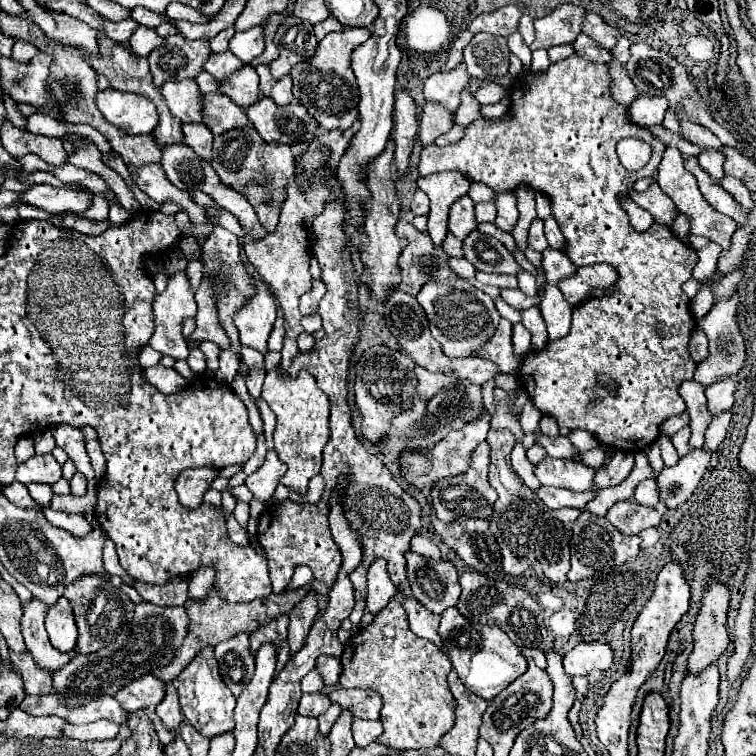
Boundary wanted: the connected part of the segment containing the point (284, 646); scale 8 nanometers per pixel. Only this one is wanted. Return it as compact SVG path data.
M276 616L270 622L262 624L256 632L250 634L250 646L252 652L256 654L256 650L264 644L264 642L272 642L278 646L278 666L276 666L276 674L282 670L282 666L288 662L290 652L288 652L288 642L286 642L286 634L288 634L288 616Z

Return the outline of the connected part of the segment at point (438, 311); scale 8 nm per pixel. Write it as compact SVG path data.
M464 278L426 282L416 300L428 316L432 336L442 344L448 358L468 358L476 354L480 346L492 338L500 321L500 314L491 297Z

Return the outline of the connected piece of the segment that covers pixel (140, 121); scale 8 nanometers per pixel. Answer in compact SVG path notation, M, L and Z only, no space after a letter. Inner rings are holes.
M110 88L96 94L96 106L106 122L130 136L152 134L158 124L156 106L144 96Z

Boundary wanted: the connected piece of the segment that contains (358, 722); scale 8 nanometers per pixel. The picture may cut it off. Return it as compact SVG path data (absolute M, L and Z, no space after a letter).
M354 718L352 722L352 732L354 740L358 746L366 746L378 740L378 736L384 732L380 720L364 720L364 718Z

